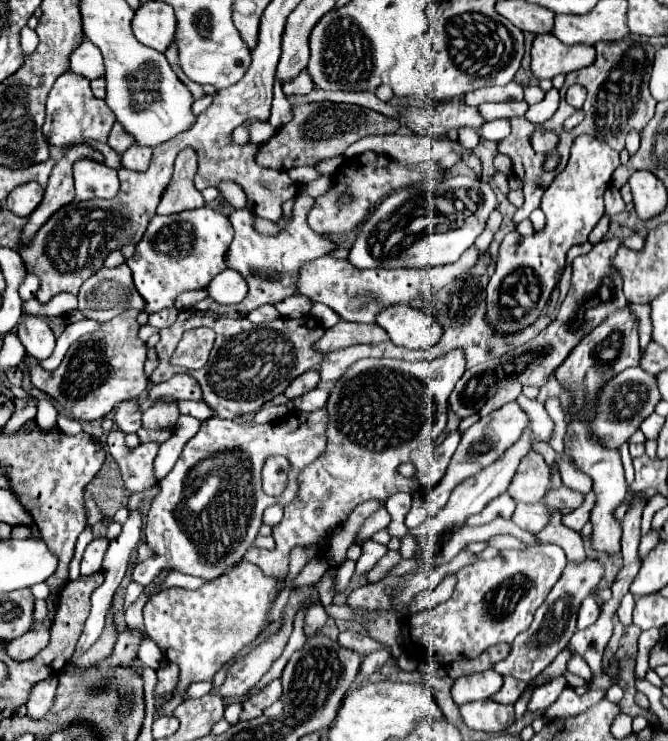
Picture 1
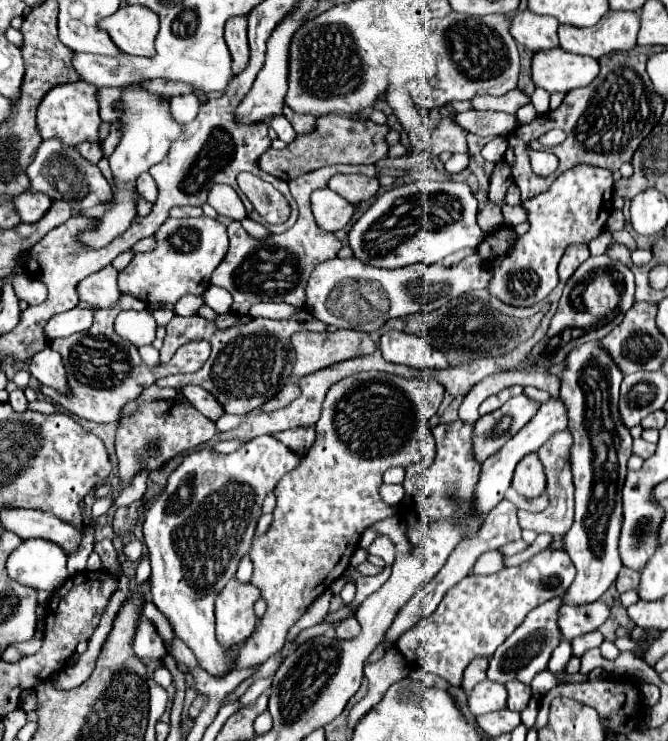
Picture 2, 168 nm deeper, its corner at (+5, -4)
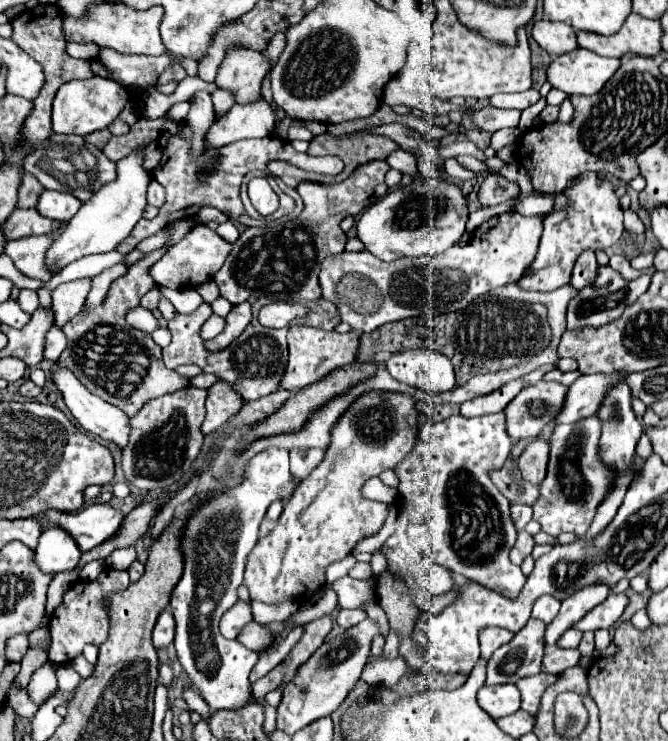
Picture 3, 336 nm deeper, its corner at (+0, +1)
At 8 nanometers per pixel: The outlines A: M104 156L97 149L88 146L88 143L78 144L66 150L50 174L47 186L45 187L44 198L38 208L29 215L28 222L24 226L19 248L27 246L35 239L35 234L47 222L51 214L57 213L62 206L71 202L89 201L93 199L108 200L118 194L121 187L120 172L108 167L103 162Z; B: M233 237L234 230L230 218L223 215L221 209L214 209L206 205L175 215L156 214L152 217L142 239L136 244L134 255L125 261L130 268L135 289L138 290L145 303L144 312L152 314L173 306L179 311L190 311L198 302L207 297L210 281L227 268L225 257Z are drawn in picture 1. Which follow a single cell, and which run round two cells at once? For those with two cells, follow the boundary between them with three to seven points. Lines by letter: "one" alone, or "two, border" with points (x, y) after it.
A: two, border (102, 162), (85, 157), (79, 158), (72, 164), (72, 183), (74, 185), (75, 201)
B: two, border (206, 288), (182, 292), (173, 301), (174, 305)

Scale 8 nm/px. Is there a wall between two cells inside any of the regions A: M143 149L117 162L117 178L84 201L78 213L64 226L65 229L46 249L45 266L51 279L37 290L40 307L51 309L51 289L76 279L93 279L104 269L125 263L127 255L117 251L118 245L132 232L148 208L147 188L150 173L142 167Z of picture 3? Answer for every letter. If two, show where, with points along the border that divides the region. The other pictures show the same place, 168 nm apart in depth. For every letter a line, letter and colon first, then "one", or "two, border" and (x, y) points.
A: two, border (116, 251), (112, 250), (82, 256), (51, 275)

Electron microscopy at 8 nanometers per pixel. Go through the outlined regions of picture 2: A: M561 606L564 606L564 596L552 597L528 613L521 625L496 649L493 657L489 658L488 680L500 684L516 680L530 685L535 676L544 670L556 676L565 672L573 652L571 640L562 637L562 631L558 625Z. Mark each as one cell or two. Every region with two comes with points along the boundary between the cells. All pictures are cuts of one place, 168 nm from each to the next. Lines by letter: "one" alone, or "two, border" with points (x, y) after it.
A: two, border (563, 637), (550, 654), (546, 669)

